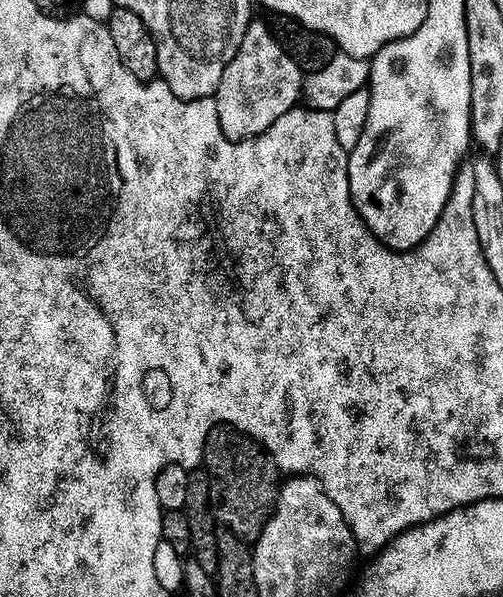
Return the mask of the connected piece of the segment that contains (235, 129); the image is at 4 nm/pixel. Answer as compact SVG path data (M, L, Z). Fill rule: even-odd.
M250 23L243 38L239 54L223 70L223 82L219 82L216 94L221 129L228 140L254 140L263 136L283 114L298 107L303 96L303 73L300 66L289 57L285 47L273 35L268 23Z

